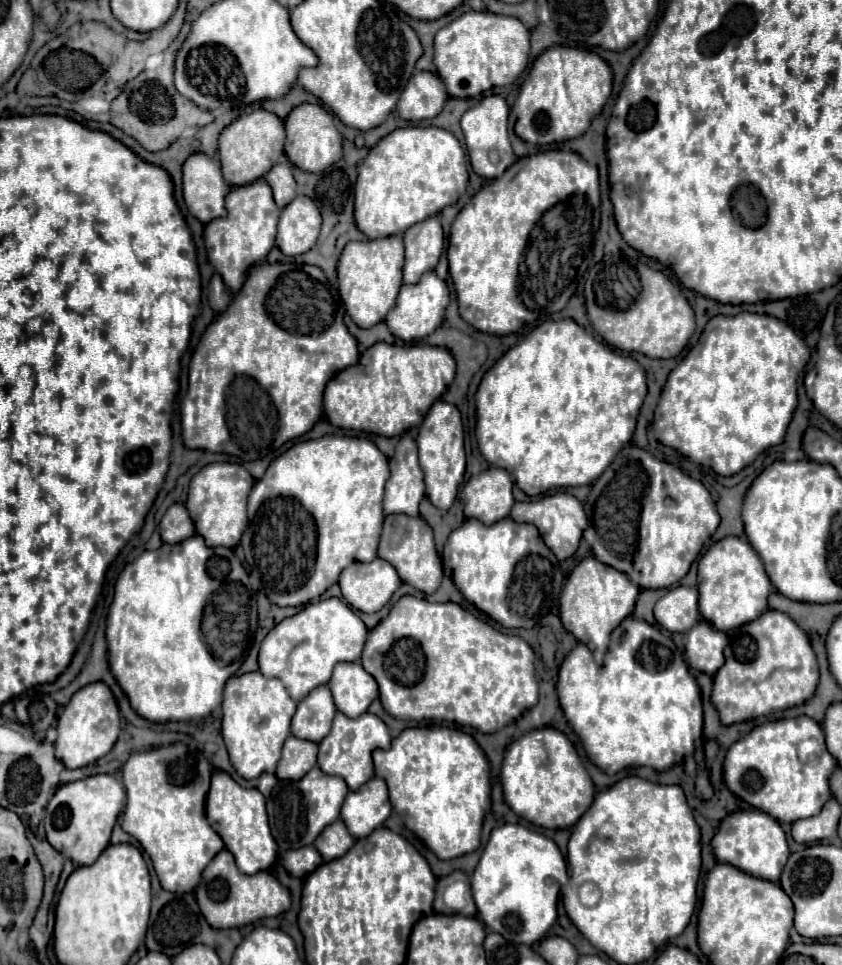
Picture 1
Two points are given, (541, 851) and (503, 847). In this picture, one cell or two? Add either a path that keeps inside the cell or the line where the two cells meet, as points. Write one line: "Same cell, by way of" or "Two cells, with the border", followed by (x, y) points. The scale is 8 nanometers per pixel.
Same cell, by way of (512, 860)

